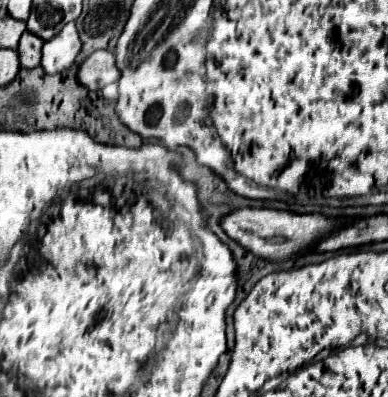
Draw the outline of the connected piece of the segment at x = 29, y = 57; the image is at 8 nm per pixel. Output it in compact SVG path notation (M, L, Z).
M30 31L22 33L20 43L18 43L18 57L20 57L20 69L32 69L38 67L40 63L40 47L42 47L42 39Z

